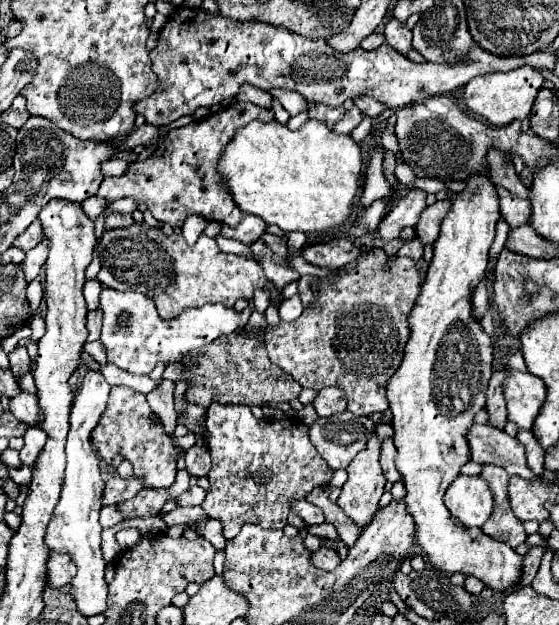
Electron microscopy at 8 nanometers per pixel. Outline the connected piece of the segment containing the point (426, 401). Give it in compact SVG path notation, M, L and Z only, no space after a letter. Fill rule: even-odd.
M487 174L471 176L467 180L467 188L451 202L451 210L441 224L441 234L437 242L433 242L433 258L425 282L409 314L411 334L405 344L403 360L387 384L387 400L393 412L397 446L395 466L407 488L405 502L407 510L415 518L417 544L423 548L433 568L445 574L471 574L485 582L491 590L507 590L521 578L523 556L519 556L511 546L491 540L491 536L483 536L481 528L467 528L459 524L459 520L455 520L443 504L445 490L459 476L461 466L471 458L467 434L475 422L477 412L481 412L483 404L487 402L487 384L493 374L493 342L479 320L473 316L473 294L477 284L487 274L489 248L493 244L495 224L499 220L499 198Z

